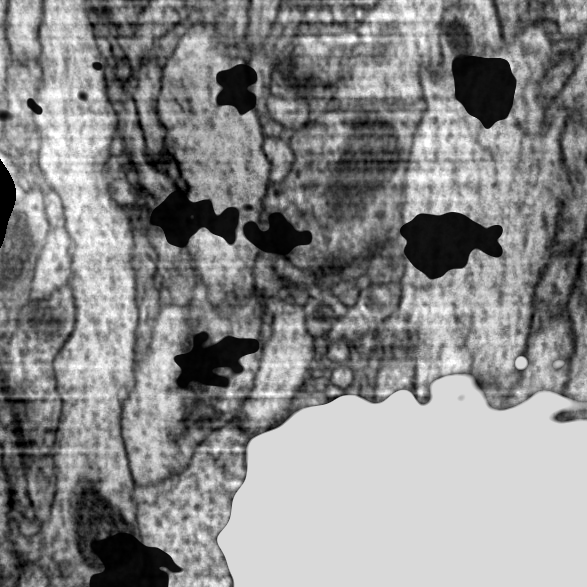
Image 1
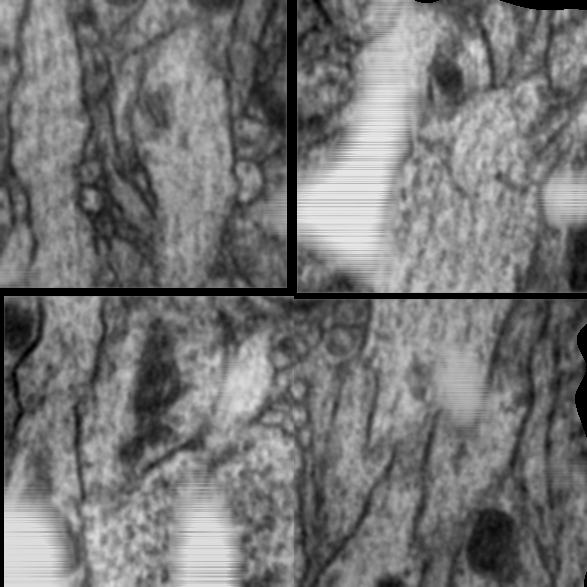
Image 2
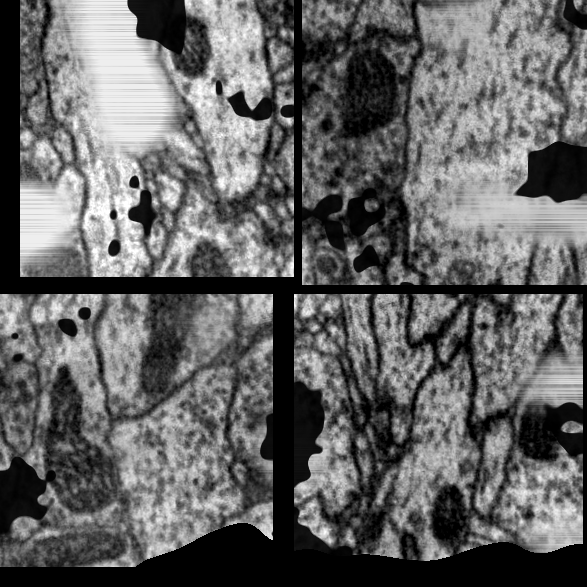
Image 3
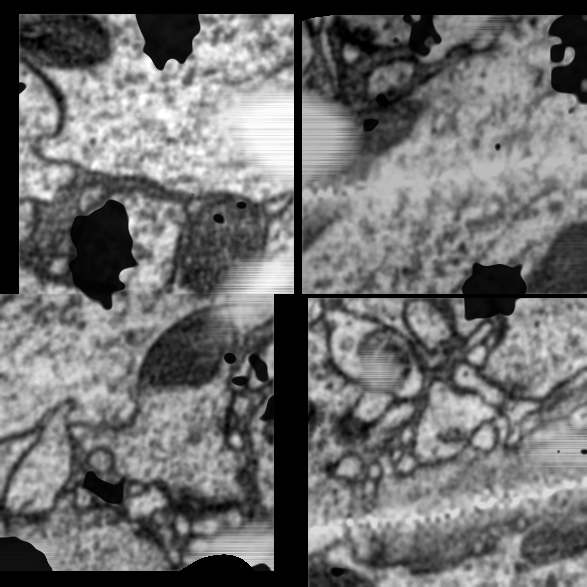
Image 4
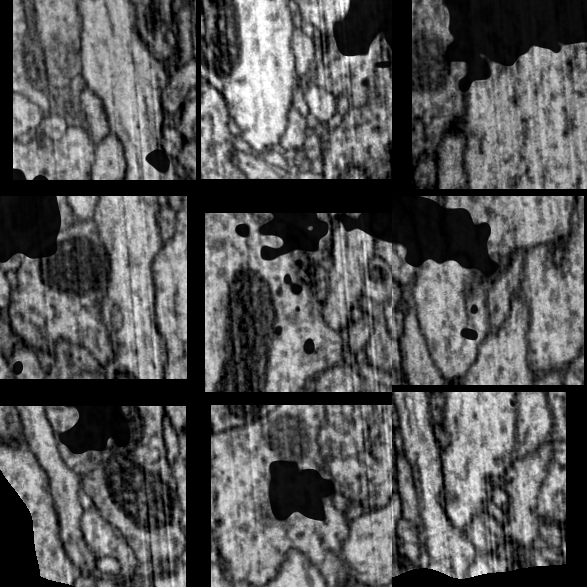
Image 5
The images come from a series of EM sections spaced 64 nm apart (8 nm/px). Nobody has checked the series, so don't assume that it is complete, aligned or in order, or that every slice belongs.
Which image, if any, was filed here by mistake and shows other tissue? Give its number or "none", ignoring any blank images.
4

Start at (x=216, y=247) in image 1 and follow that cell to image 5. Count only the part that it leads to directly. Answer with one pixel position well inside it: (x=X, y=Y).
(x=251, y=63)

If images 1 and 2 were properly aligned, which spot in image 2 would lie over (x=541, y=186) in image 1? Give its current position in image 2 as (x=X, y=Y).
(x=517, y=239)

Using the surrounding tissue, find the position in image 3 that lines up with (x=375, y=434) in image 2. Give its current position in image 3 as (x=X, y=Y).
(x=414, y=339)

